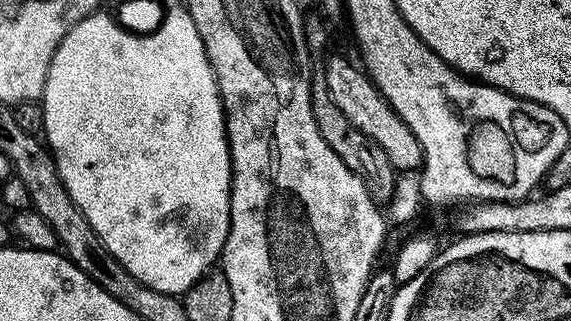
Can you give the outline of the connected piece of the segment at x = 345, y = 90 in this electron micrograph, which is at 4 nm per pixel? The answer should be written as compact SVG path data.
M334 55L326 63L324 78L328 85L328 93L332 93L332 101L336 101L340 113L364 133L373 143L384 151L388 161L393 165L395 172L402 171L417 172L422 165L422 146L420 141L408 129L408 125L397 113L390 108L386 98L374 86L370 76L366 74L361 66L349 63L342 55Z

